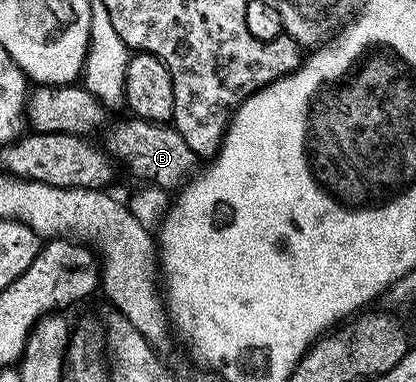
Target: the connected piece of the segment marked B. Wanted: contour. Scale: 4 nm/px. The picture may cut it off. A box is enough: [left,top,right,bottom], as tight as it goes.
[103,117,199,193]

